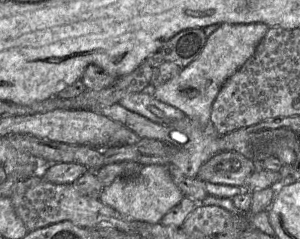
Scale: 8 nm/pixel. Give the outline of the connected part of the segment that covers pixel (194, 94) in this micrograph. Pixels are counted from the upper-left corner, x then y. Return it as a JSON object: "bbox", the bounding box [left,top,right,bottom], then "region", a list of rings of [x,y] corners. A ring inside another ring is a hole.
{"bbox":[146,22,269,125],"region":[[[261,22],[222,23],[216,31],[207,37],[200,55],[182,68],[177,76],[157,87],[148,87],[146,90],[150,90],[157,100],[181,110],[186,117],[199,125],[208,125],[212,104],[221,86],[254,54],[268,29],[269,26]]]}

